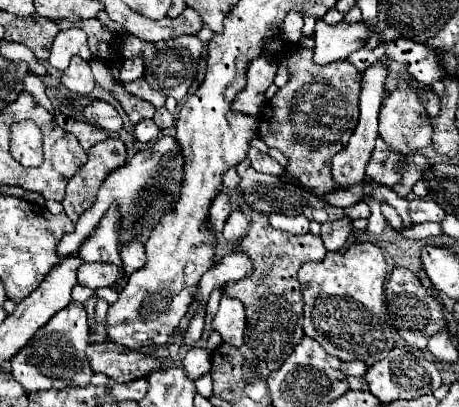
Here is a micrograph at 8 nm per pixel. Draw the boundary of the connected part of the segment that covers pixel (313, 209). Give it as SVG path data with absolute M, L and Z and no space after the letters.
M245 158L241 164L238 164L238 173L240 178L239 194L241 198L249 204L251 210L257 210L265 216L269 216L271 212L277 212L277 214L283 214L283 216L297 216L297 214L305 214L307 220L315 220L319 224L323 222L333 222L337 218L343 218L343 216L349 216L349 218L369 218L371 210L369 206L365 206L365 202L359 202L355 206L349 206L349 208L335 208L335 206L329 206L325 204L323 200L319 200L317 196L313 196L311 192L303 190L301 186L293 184L291 180L287 178L281 178L281 176L271 176L271 174L261 174L261 172L255 172L251 166L249 166L249 160Z

